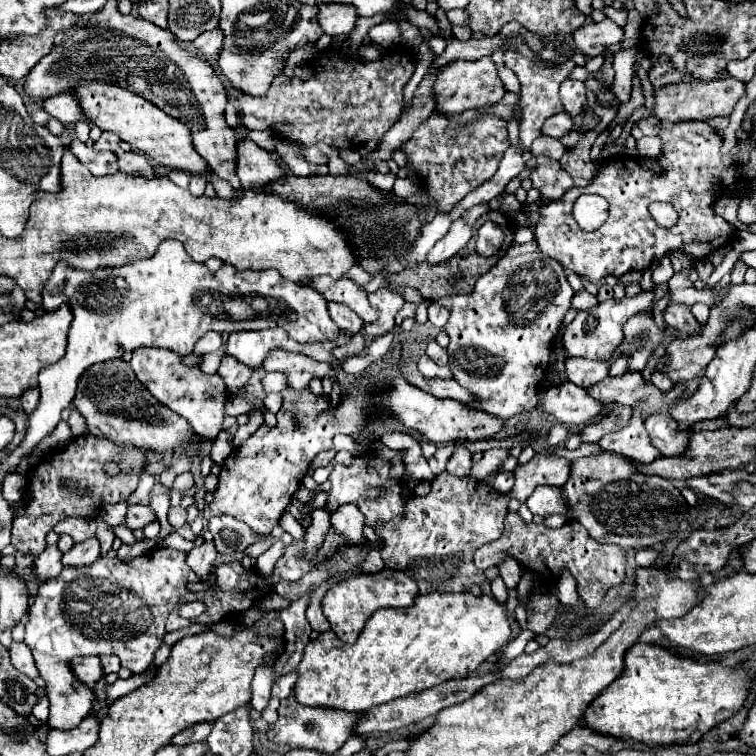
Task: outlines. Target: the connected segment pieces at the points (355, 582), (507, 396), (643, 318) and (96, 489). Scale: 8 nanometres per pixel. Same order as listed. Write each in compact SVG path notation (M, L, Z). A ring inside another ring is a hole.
M383 569L379 573L363 573L357 577L349 577L337 585L333 585L323 601L323 615L329 619L331 623L331 631L345 643L353 643L357 639L357 635L361 633L365 621L373 615L373 611L381 609L381 607L411 607L413 599L417 595L417 583L409 577L405 577L405 573L395 571L395 569Z
M535 251L517 257L501 257L495 267L477 279L469 295L443 297L439 301L451 311L445 333L449 335L447 353L453 377L479 399L479 403L471 407L503 419L509 419L521 411L533 411L537 407L537 391L551 369L553 341L565 313L571 307L573 295L575 291L567 283L565 269L541 251Z
M645 313L633 315L623 327L625 339L619 345L619 353L629 353L629 371L643 371L647 357L661 343L661 331L653 317Z
M93 435L77 437L63 451L57 451L57 455L53 455L51 459L45 459L29 469L27 477L31 495L25 501L25 513L15 515L13 519L11 545L21 553L29 551L33 555L39 555L45 549L45 535L61 517L95 517L101 503L117 503L127 499L135 491L145 463L147 455L143 451L139 453L137 449L113 445L111 441ZM105 461L117 461L123 475L107 477L103 473ZM69 487L73 487L73 491Z

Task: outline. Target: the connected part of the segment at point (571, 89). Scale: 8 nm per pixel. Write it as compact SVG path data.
M565 79L561 83L559 89L559 97L563 103L565 113L569 113L571 117L583 115L585 113L585 101L587 101L587 89L583 81L573 81L573 79Z

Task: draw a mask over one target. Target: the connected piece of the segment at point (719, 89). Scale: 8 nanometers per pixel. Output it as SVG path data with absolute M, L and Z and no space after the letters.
M721 77L717 81L681 81L669 83L661 89L653 89L653 115L659 121L683 121L683 119L711 119L711 117L729 117L735 103L745 95L747 85L735 77Z

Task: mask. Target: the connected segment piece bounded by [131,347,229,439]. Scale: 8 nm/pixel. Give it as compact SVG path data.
M141 347L133 351L131 367L137 375L137 379L149 389L149 393L167 405L171 411L185 417L197 435L215 439L217 433L223 427L225 419L225 403L229 401L229 393L225 389L225 381L221 381L219 373L203 373L201 367L189 367L181 361L183 355L173 353L169 349L157 349L157 347Z

